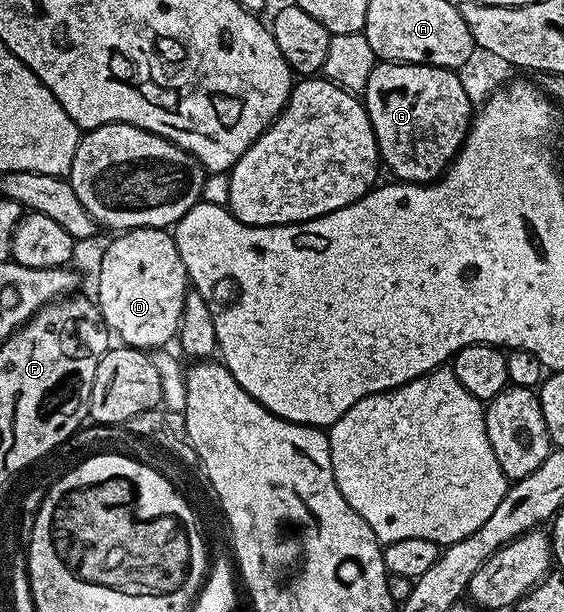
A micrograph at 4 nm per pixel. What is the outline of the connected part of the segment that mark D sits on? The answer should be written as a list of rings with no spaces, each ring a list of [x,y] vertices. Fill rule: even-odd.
[[[127,229],[119,232],[118,237],[106,250],[102,253],[102,262],[98,265],[98,297],[96,296],[96,304],[102,313],[102,322],[106,324],[107,329],[115,338],[118,337],[123,346],[132,349],[141,349],[143,351],[158,351],[175,340],[178,335],[178,325],[182,322],[182,312],[184,311],[184,299],[188,292],[188,278],[186,276],[186,268],[180,259],[180,251],[176,247],[173,236],[166,229]]]

